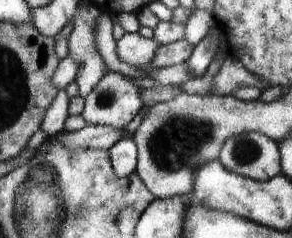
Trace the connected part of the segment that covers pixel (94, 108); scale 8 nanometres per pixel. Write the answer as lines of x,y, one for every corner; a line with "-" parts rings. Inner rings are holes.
108,72
85,97
81,115
87,124
121,130
127,127
142,106
141,87
120,72

